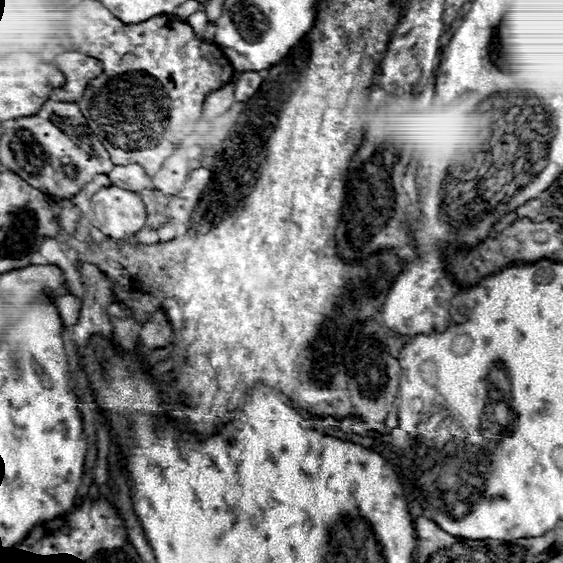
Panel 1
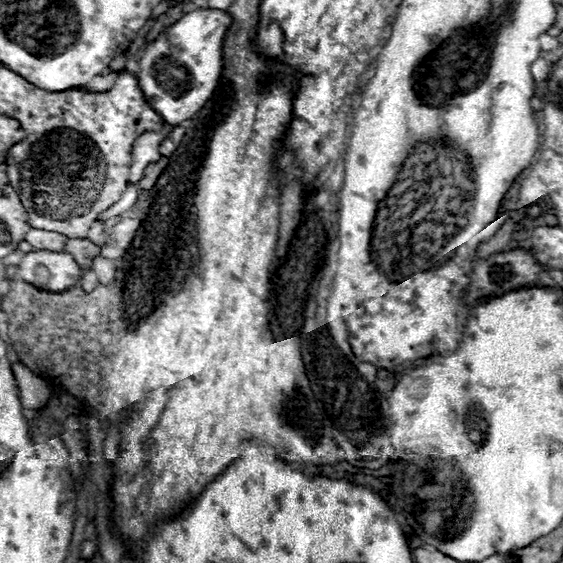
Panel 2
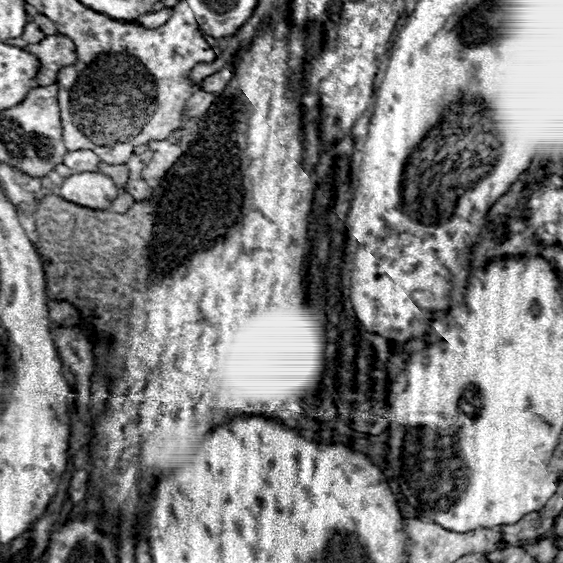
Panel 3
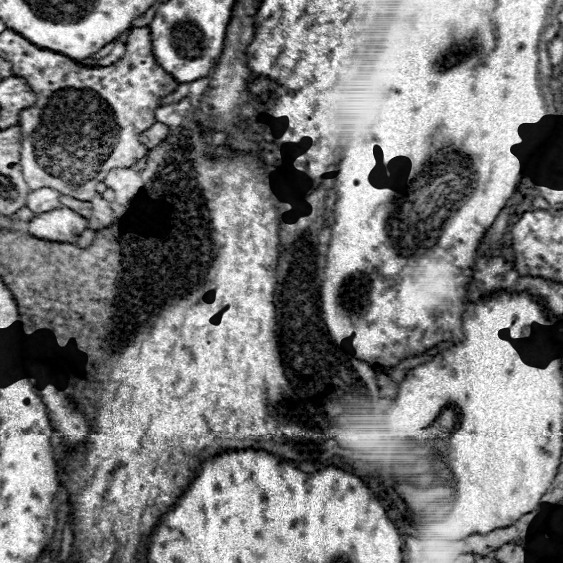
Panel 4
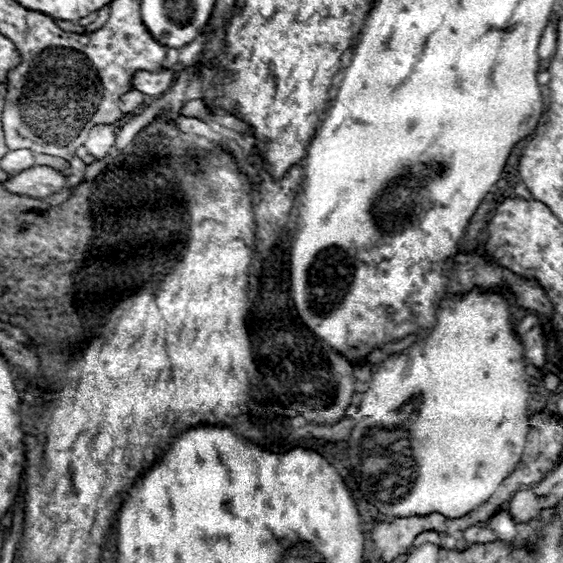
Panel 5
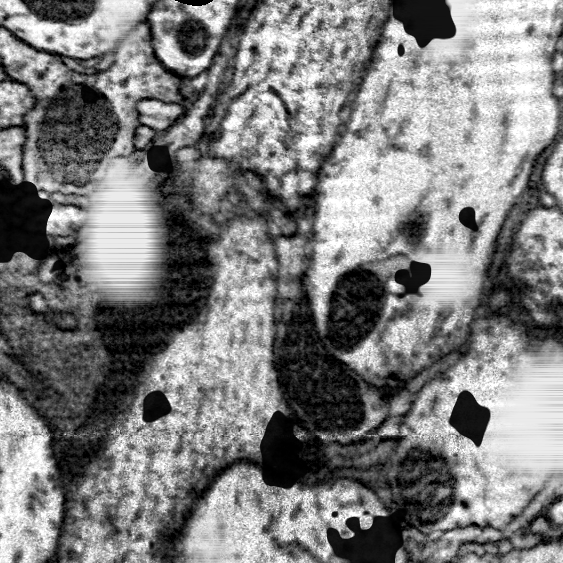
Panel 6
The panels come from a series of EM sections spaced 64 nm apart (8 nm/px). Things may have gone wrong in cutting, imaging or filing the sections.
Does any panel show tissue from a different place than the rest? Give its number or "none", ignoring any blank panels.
none

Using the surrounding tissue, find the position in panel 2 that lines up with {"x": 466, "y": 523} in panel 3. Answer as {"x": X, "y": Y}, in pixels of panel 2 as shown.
{"x": 478, "y": 551}

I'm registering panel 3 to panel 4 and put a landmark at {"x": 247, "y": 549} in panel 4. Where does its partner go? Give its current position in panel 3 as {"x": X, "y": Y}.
{"x": 253, "y": 523}

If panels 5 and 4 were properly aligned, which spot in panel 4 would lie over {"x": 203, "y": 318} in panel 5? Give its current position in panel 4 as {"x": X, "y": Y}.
{"x": 232, "y": 348}

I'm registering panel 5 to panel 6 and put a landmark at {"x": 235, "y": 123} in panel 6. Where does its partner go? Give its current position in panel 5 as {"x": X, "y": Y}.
{"x": 219, "y": 94}

